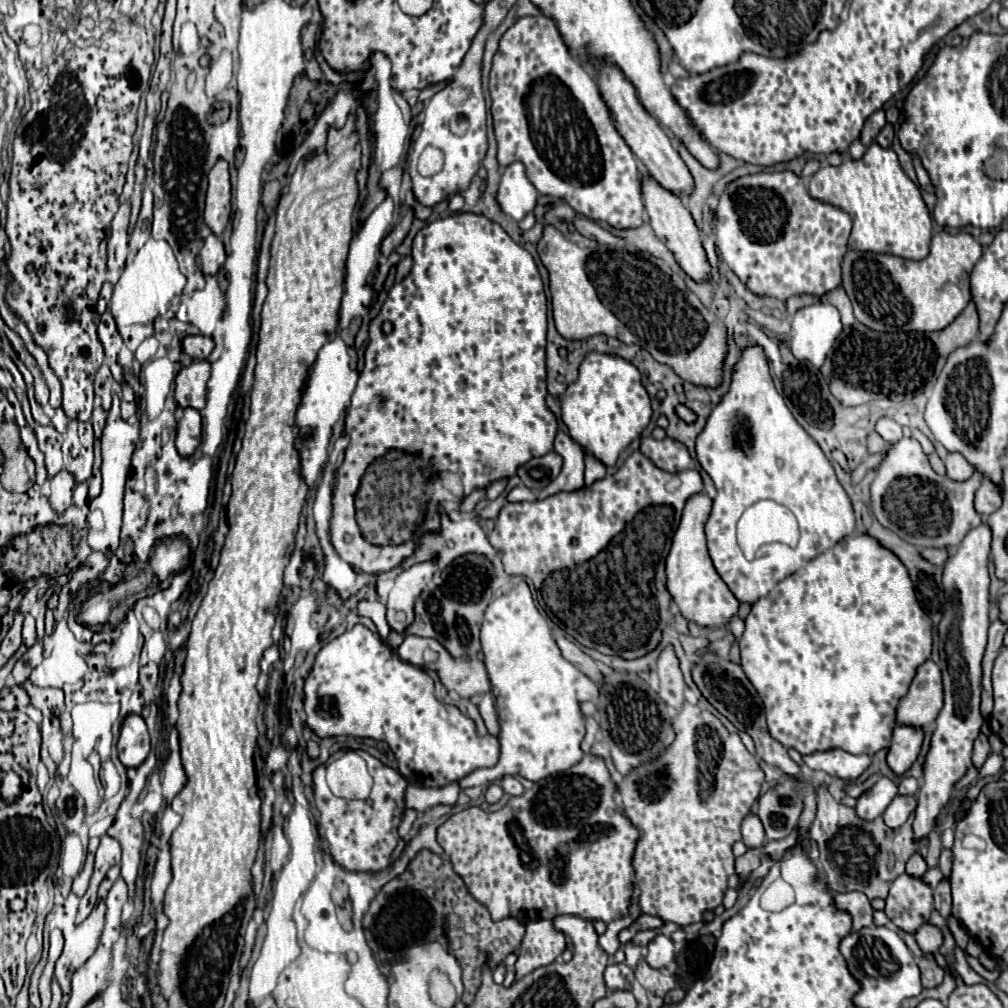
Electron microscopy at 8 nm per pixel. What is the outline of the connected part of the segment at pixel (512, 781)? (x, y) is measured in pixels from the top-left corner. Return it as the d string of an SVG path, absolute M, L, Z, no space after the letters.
M506 776L506 778L502 778L502 790L506 792L506 794L510 794L510 796L520 796L522 792L524 792L524 786L514 778L514 776Z

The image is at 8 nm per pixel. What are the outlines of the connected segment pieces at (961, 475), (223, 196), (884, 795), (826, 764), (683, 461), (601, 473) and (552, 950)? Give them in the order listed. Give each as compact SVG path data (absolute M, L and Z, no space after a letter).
M950 452L948 458L946 458L946 474L948 478L956 480L956 482L964 482L972 476L972 464L962 456L962 454L956 454L956 452Z
M218 160L210 170L210 186L204 210L204 220L218 238L224 234L224 228L230 222L230 214L232 214L232 186L228 162Z
M880 778L872 788L868 788L856 804L856 814L862 820L874 820L884 814L888 804L898 796L898 786L890 778Z
M828 750L828 752L814 752L810 756L804 756L804 762L812 770L822 770L834 778L842 778L850 782L856 780L872 764L872 758L866 754L854 756L844 750Z
M642 438L640 446L642 446L642 454L666 472L680 472L686 470L690 464L690 454L686 446L676 440Z
M586 454L586 472L584 472L586 484L592 486L592 482L598 482L600 478L606 478L606 474L608 474L606 466L600 460L596 460L596 458L592 458L592 456Z
M534 920L526 924L526 934L518 950L516 978L552 964L566 950L566 936L552 926L552 920Z

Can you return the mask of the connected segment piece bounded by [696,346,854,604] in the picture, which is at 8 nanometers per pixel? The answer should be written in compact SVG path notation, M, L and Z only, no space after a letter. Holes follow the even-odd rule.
M744 346L738 362L732 370L732 380L728 392L720 398L720 402L712 408L704 430L696 438L696 458L700 466L708 472L716 486L716 498L712 506L712 514L706 524L706 540L708 540L708 552L712 558L712 564L720 578L728 584L732 594L738 598L738 602L754 604L758 598L766 596L778 582L782 582L786 576L794 574L798 568L802 568L808 560L814 558L814 550L828 550L838 540L854 534L854 510L852 502L846 494L846 490L840 486L840 480L836 478L836 472L832 470L832 464L816 446L814 438L796 422L792 412L788 410L784 398L778 394L772 376L768 358L764 354L762 346ZM770 498L778 504L784 504L792 510L792 514L798 520L800 526L800 542L796 548L792 548L790 554L770 554L768 562L748 562L736 542L736 522L742 516L742 512L752 506L758 500Z

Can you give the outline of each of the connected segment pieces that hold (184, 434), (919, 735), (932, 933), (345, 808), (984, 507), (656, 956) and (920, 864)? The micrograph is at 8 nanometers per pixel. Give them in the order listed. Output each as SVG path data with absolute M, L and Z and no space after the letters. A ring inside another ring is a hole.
M186 408L182 412L182 418L178 420L178 436L176 436L176 448L178 452L188 458L196 452L196 448L202 442L202 418L200 412L194 408Z
M898 724L894 728L892 744L888 750L888 766L898 776L902 776L914 764L914 760L920 754L922 740L924 740L922 728L914 728L914 726L906 726L906 724Z
M924 924L922 928L918 928L916 932L916 942L924 952L938 952L938 948L944 944L944 936L942 930L934 924Z
M363 750L368 766L372 766L374 784L366 800L334 798L328 786L322 786L316 772L324 772L324 766L314 770L314 797L321 814L320 822L330 842L332 858L350 872L380 872L390 864L392 850L398 844L398 826L404 816L404 790L408 782L395 769L383 765L378 759ZM320 790L321 793L320 794Z
M988 478L980 484L978 492L976 492L976 500L974 500L974 508L978 510L978 514L988 516L992 512L996 512L1000 508L1004 494L996 494L996 488L992 486L992 482L988 482Z
M658 934L654 936L654 940L648 944L648 950L646 950L646 962L652 966L652 968L666 968L670 962L674 962L674 942L670 936L664 936L664 934Z
M918 852L912 854L910 860L906 862L906 872L908 872L908 874L914 876L916 870L918 870L918 872L924 872L924 870L926 870L926 862L924 862L924 858L922 858Z

